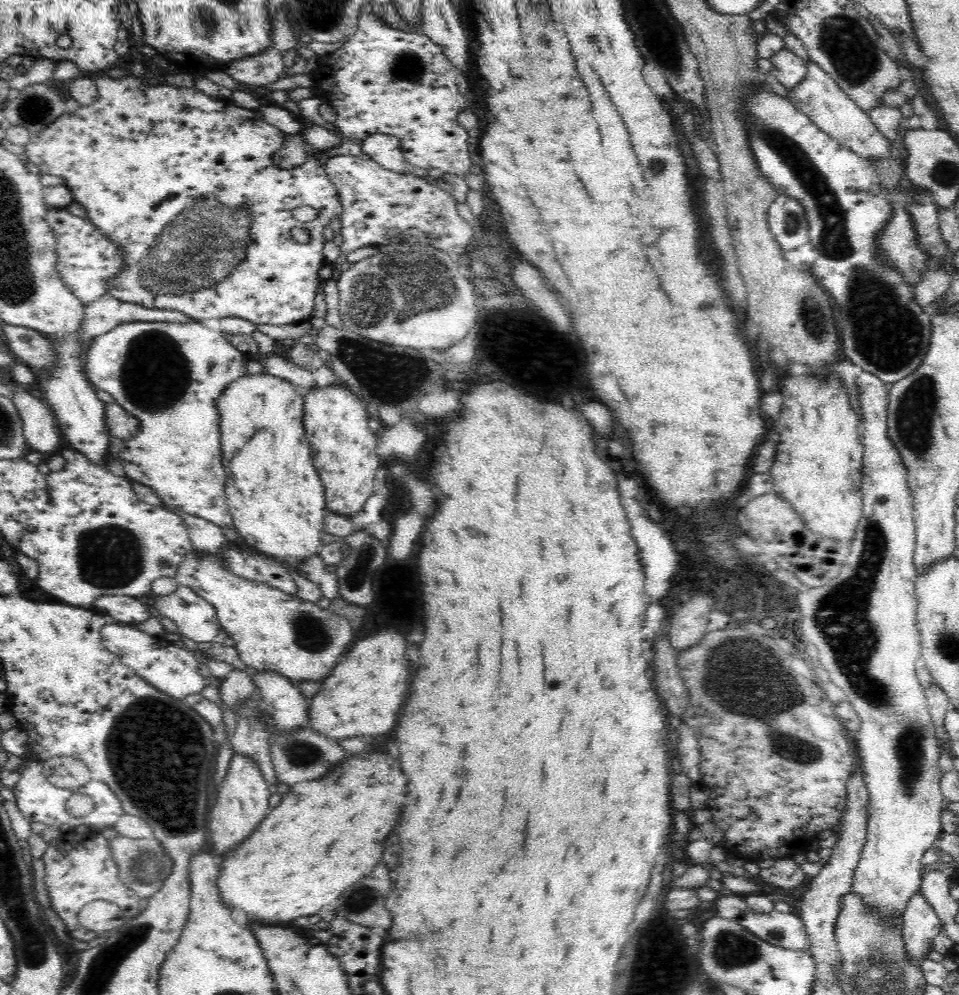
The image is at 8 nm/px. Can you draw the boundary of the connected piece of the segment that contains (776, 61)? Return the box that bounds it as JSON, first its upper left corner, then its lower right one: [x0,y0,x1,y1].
[771,47,807,90]

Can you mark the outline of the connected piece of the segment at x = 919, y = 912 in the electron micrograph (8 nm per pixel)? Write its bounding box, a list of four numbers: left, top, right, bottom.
[901,889,943,961]

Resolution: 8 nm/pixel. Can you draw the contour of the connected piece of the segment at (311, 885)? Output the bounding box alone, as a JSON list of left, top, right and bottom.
[218,754,406,924]

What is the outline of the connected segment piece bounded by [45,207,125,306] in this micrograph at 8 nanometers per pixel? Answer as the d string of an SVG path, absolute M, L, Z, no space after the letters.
M52 207L45 219L56 234L56 271L84 306L109 292L109 280L125 269L120 249L89 220L74 216L64 207Z

